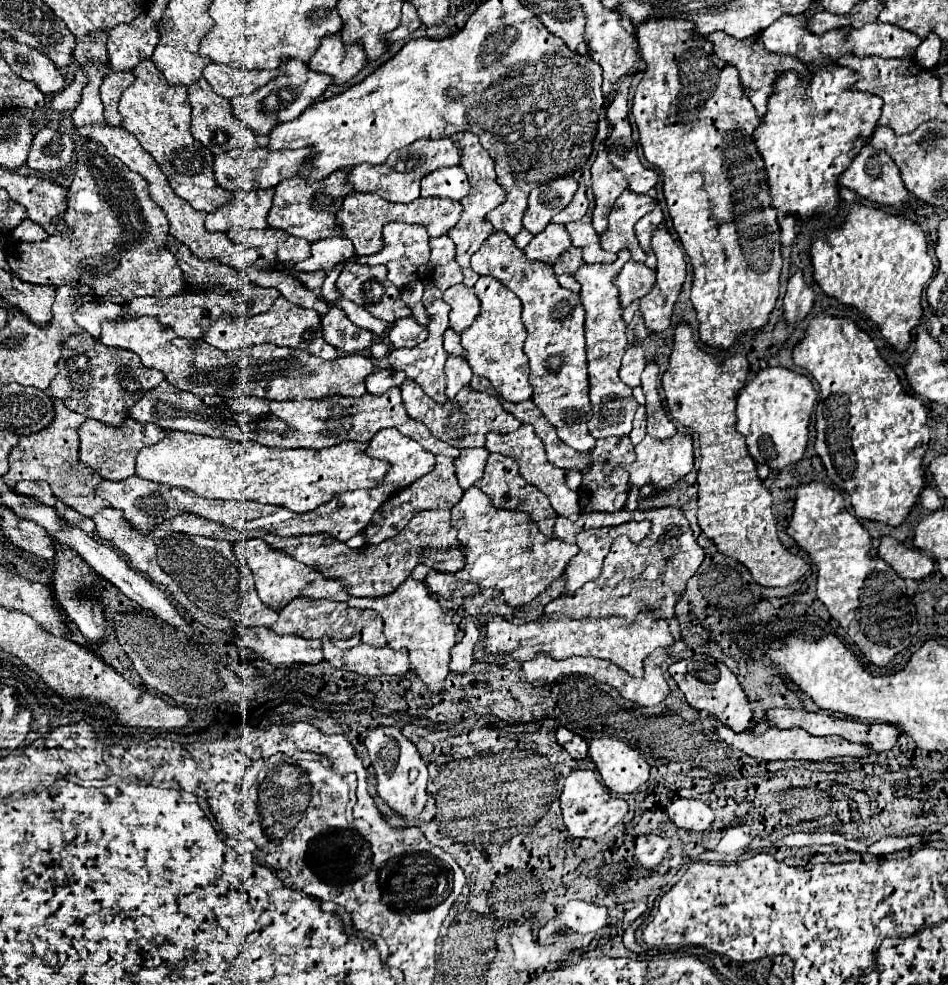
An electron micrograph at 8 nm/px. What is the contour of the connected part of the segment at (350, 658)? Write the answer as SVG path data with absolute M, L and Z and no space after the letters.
M321 640L321 650L325 652L325 660L341 670L351 670L367 676L381 676L381 674L397 674L403 676L411 664L405 650L391 650L373 648L373 646L355 646L351 650L339 650L331 644L331 640Z

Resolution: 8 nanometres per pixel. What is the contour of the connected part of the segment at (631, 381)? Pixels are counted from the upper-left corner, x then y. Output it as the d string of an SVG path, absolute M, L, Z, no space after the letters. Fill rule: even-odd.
M631 346L627 350L627 354L623 356L623 364L621 364L621 380L635 388L639 382L641 382L641 372L645 368L645 352L637 346Z

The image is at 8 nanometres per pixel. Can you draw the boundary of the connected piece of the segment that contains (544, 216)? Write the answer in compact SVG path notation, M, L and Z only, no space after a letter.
M565 176L533 188L529 194L529 208L523 216L523 228L533 236L539 234L551 222L551 218L571 202L577 186L579 184L571 176Z

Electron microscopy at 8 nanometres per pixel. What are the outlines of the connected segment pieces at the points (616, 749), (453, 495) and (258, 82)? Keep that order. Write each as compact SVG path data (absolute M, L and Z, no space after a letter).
M615 738L589 740L589 756L595 762L605 786L615 794L629 794L649 778L645 758Z
M437 456L433 472L425 474L423 478L419 478L417 482L413 482L409 488L393 494L391 498L387 498L381 504L381 508L377 508L377 512L373 514L373 520L365 528L367 544L381 544L383 540L395 536L397 532L401 532L407 526L407 522L413 518L413 514L417 514L421 510L429 510L429 508L453 508L461 496L463 496L463 488L457 482L455 468L453 468L453 458Z
M209 64L203 70L203 78L211 84L211 88L231 100L231 92L253 92L261 86L265 86L271 78L275 78L275 70L239 70L239 68L229 68L227 64Z

